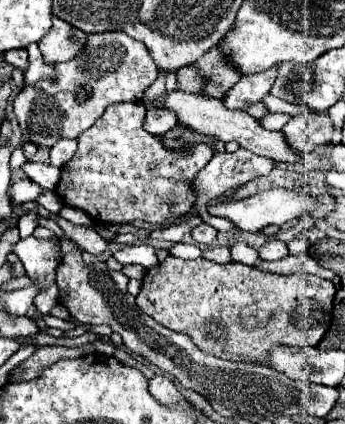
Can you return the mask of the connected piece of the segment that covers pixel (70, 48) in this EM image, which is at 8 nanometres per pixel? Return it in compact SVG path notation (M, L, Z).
M52 17L52 29L50 33L38 43L44 61L46 63L60 63L68 61L74 55L78 55L78 49L84 47L86 33L72 27L70 23L64 23L60 17Z

